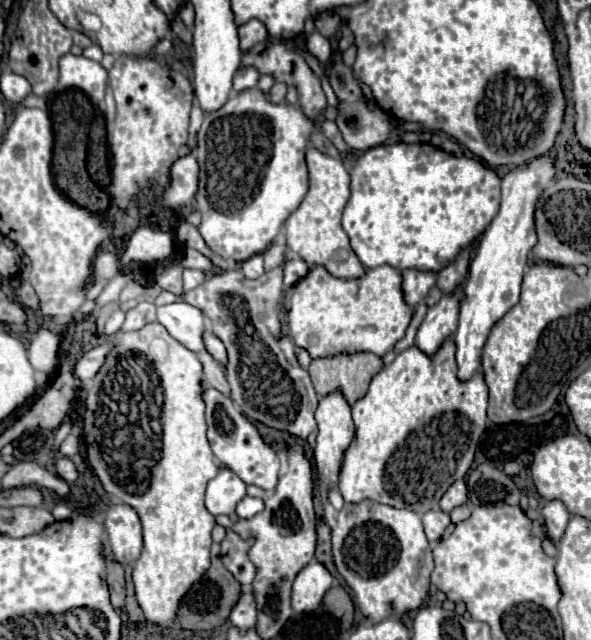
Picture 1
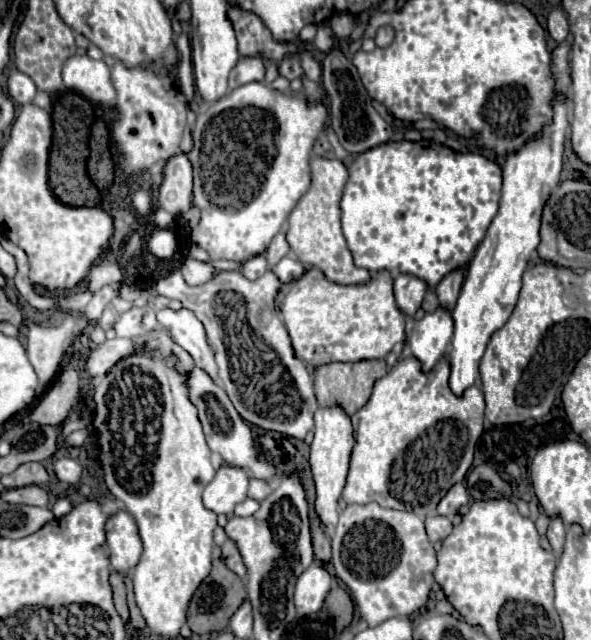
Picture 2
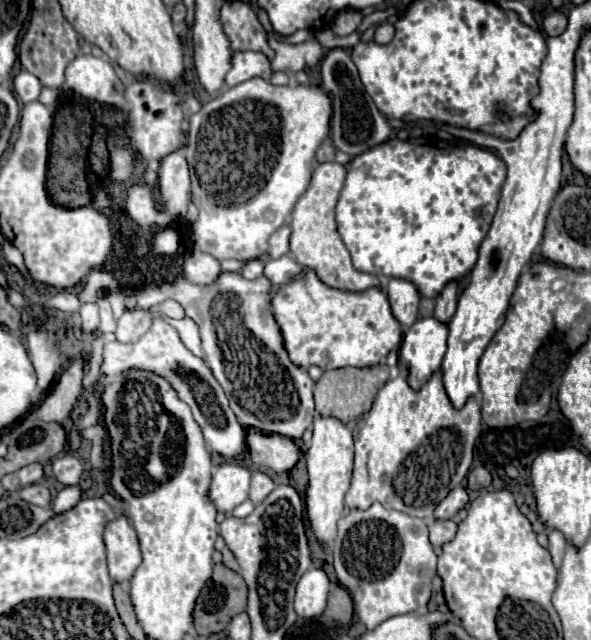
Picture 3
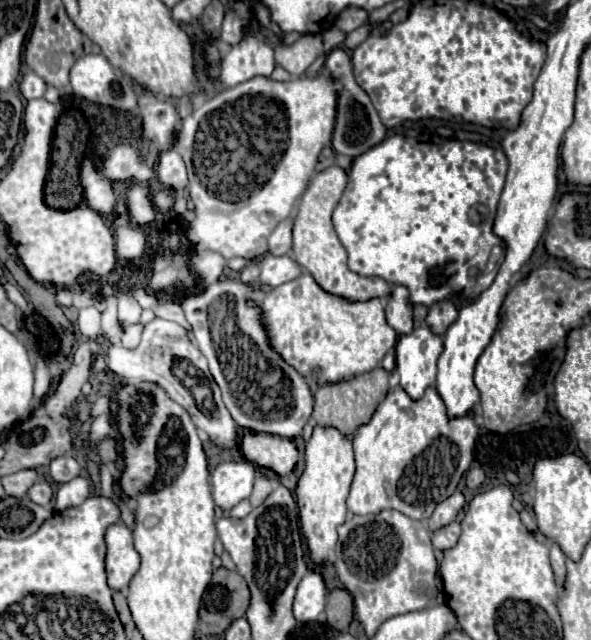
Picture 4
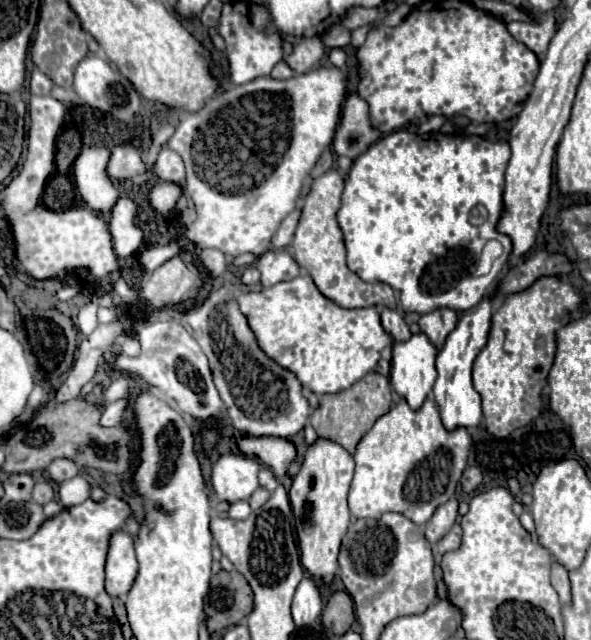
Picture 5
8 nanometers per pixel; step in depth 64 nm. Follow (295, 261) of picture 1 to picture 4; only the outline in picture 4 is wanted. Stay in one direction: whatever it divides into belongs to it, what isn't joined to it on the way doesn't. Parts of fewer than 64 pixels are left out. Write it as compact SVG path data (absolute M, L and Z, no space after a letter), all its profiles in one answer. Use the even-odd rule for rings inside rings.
M266 254L260 260L260 268L262 268L260 282L268 284L268 286L280 286L302 274L302 268L290 256Z

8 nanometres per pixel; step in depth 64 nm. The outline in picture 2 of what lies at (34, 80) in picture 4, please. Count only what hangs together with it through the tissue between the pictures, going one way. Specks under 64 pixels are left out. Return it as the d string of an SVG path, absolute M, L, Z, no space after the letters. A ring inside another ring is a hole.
M10 72L6 78L6 92L18 104L28 104L36 96L34 82L22 72Z

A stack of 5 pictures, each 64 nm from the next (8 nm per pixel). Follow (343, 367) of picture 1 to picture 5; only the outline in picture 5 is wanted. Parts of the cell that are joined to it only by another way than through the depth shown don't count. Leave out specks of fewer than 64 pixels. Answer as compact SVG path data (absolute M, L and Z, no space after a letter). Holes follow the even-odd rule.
M368 372L368 376L352 384L352 388L346 388L344 392L320 396L320 406L312 412L310 424L314 426L318 436L332 438L340 442L348 452L354 452L356 442L372 428L376 418L390 410L392 398L394 396L390 390L390 380L378 372Z

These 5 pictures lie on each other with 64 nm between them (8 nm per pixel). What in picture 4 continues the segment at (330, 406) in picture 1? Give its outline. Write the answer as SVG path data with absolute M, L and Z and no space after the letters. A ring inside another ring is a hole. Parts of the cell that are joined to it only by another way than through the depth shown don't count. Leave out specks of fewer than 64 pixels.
M314 424L314 434L306 444L306 468L298 480L296 502L300 510L302 532L308 542L312 562L326 562L338 540L336 528L346 520L346 496L354 476L352 440L338 428Z

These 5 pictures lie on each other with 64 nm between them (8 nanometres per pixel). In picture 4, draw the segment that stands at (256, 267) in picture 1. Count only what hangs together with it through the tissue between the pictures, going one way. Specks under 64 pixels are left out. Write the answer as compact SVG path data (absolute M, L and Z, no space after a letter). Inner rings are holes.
M248 262L246 268L240 274L240 280L254 284L254 282L258 282L258 278L260 278L260 266L258 266L258 262Z

